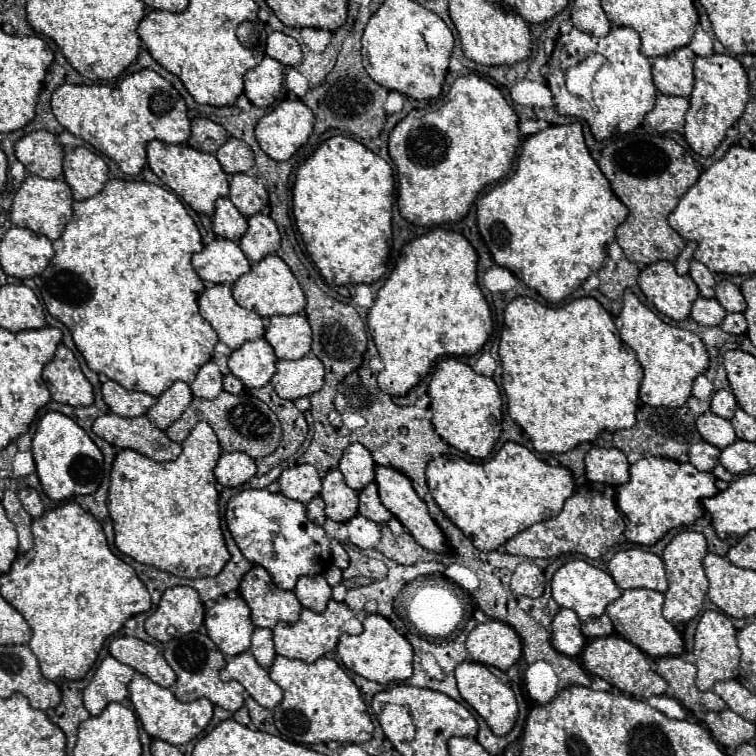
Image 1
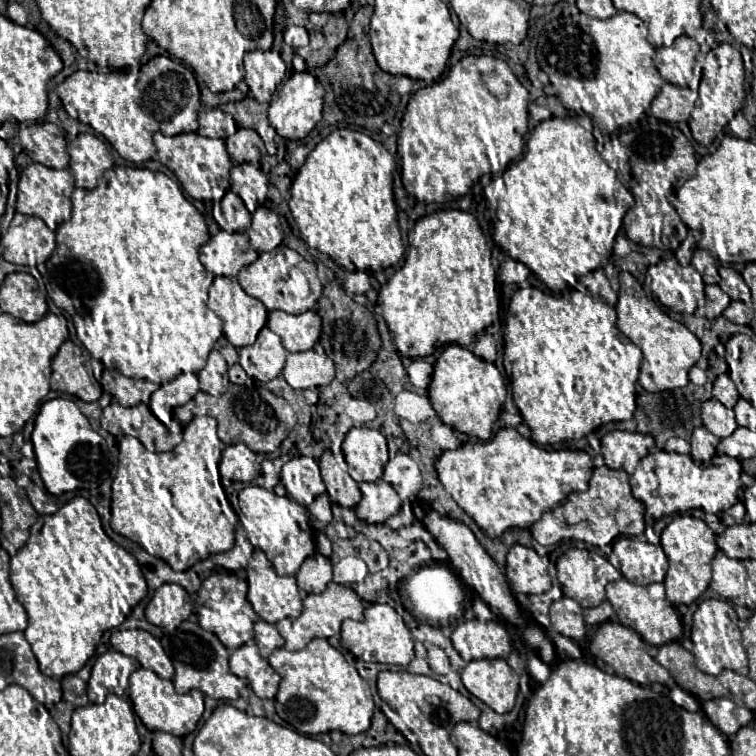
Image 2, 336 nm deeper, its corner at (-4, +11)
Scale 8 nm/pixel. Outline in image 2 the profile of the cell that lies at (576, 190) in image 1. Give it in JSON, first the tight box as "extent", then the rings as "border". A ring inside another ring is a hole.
{"extent":[484,114,635,292],"border":[[[587,114],[583,116],[567,116],[567,118],[549,118],[549,120],[543,120],[541,124],[535,126],[535,130],[532,130],[527,140],[527,152],[524,153],[523,158],[519,161],[513,162],[508,170],[503,172],[503,176],[495,176],[491,182],[484,188],[485,200],[487,202],[489,210],[493,212],[493,233],[492,239],[495,245],[501,246],[513,260],[519,260],[523,264],[527,264],[529,270],[533,270],[553,292],[563,292],[565,290],[574,289],[575,282],[597,270],[597,268],[605,268],[605,264],[609,262],[611,254],[613,254],[613,242],[615,242],[615,236],[621,228],[621,220],[625,216],[625,212],[635,204],[633,200],[633,194],[617,180],[617,174],[615,170],[611,170],[607,166],[607,162],[599,156],[599,152],[595,150],[595,138],[593,138],[593,126],[591,126],[591,120]]]}

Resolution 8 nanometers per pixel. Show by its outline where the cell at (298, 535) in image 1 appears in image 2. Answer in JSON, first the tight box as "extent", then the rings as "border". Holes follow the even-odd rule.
{"extent":[239,486,315,576],"border":[[[245,486],[239,492],[239,506],[243,514],[241,524],[247,532],[249,542],[267,554],[279,576],[295,574],[303,560],[315,552],[313,528],[309,526],[305,506],[295,504],[289,498],[281,498],[275,492],[269,492],[259,486]]]}

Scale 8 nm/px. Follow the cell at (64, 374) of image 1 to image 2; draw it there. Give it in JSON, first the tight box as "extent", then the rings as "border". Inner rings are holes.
{"extent":[51,340,101,402],"border":[[[67,340],[57,356],[51,362],[51,390],[67,392],[83,402],[97,402],[101,396],[101,390],[93,386],[87,368],[83,364],[83,352],[79,346],[75,346],[71,340]]]}

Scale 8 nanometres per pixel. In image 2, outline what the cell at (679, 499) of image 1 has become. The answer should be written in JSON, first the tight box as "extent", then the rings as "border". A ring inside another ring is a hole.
{"extent":[631,450,743,520],"border":[[[657,450],[647,454],[631,474],[631,490],[637,500],[645,502],[645,516],[655,520],[693,508],[717,514],[739,502],[739,490],[743,488],[741,472],[741,462],[731,456],[715,456],[711,462],[697,462],[691,456]]]}

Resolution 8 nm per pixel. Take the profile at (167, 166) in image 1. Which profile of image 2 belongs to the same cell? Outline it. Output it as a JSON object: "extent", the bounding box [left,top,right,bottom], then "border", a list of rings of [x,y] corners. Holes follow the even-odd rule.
{"extent":[155,132,233,202],"border":[[[157,132],[155,146],[157,146],[159,162],[165,164],[175,174],[181,188],[191,198],[219,202],[223,194],[229,190],[229,170],[233,164],[223,140],[205,138],[199,136],[197,132],[177,134],[177,136],[163,136],[161,132]]]}

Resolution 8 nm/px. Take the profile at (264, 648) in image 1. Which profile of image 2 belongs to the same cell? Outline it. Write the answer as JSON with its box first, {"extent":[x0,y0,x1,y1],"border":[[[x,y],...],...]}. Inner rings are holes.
{"extent":[255,620,283,658],"border":[[[259,620],[259,622],[255,624],[255,644],[257,644],[259,650],[261,650],[261,656],[263,656],[263,658],[269,658],[269,654],[271,654],[273,650],[277,650],[277,648],[283,646],[283,638],[281,638],[281,634],[277,632],[275,624],[269,624],[269,622],[265,622],[265,620]]]}

